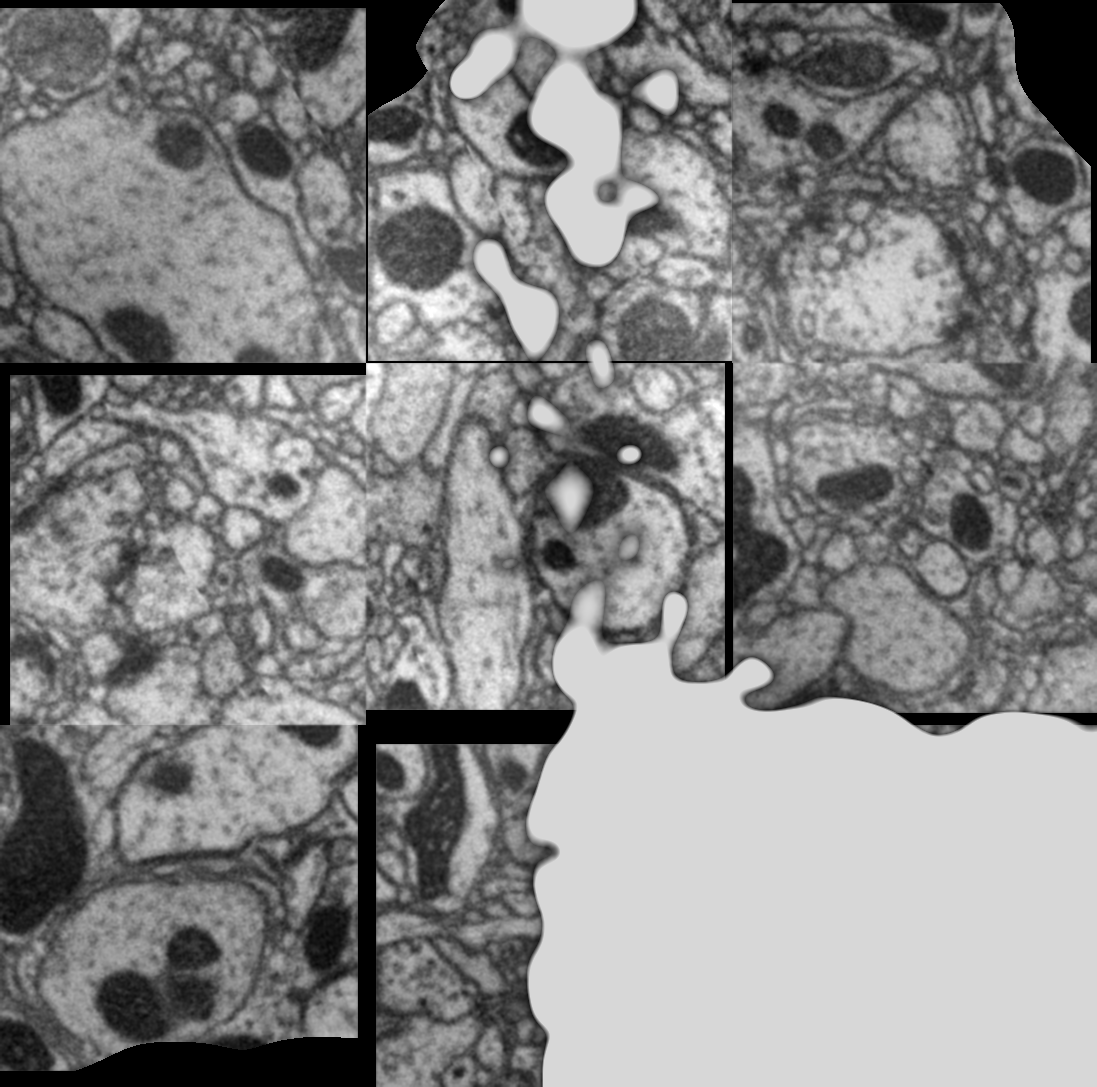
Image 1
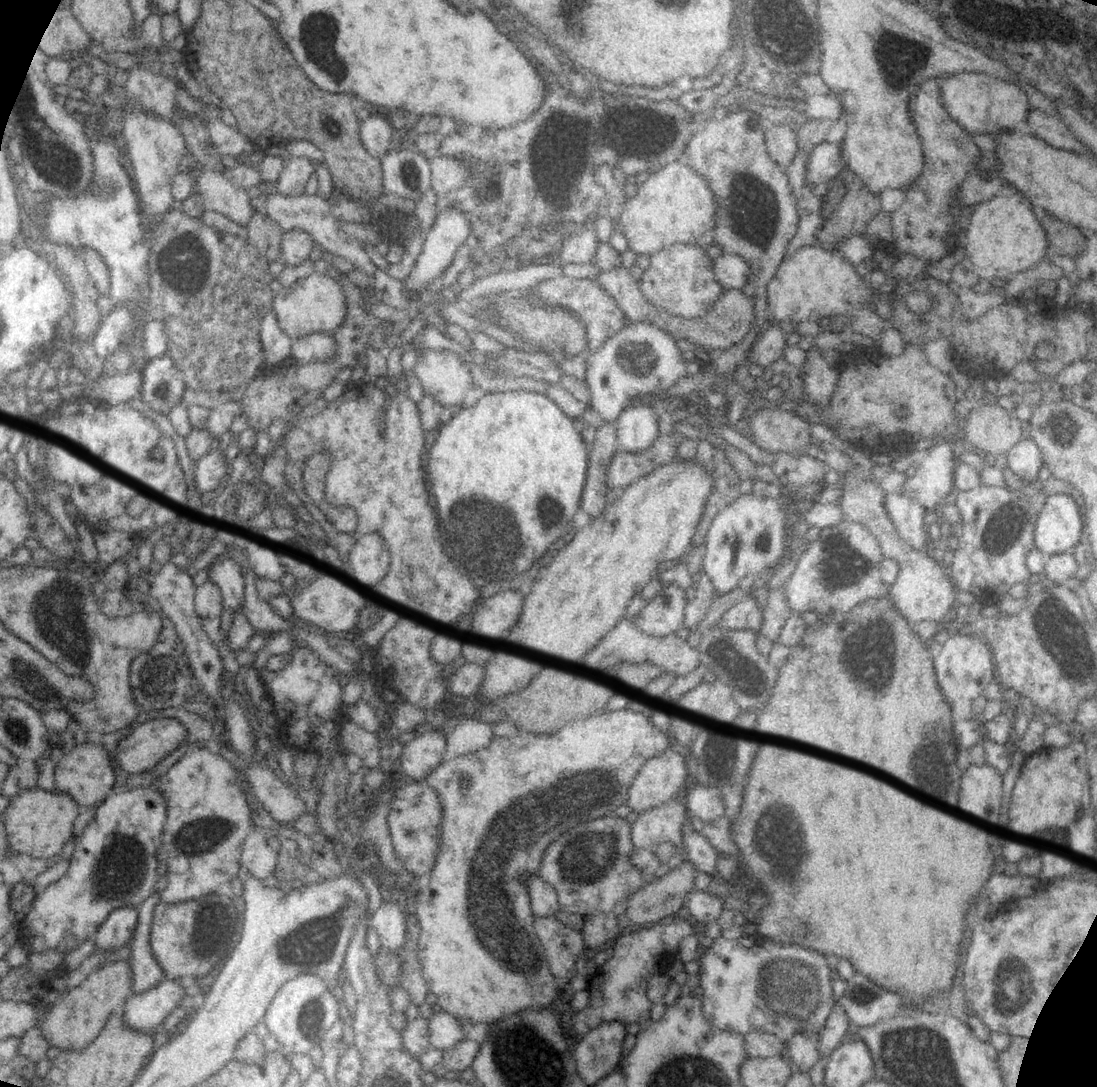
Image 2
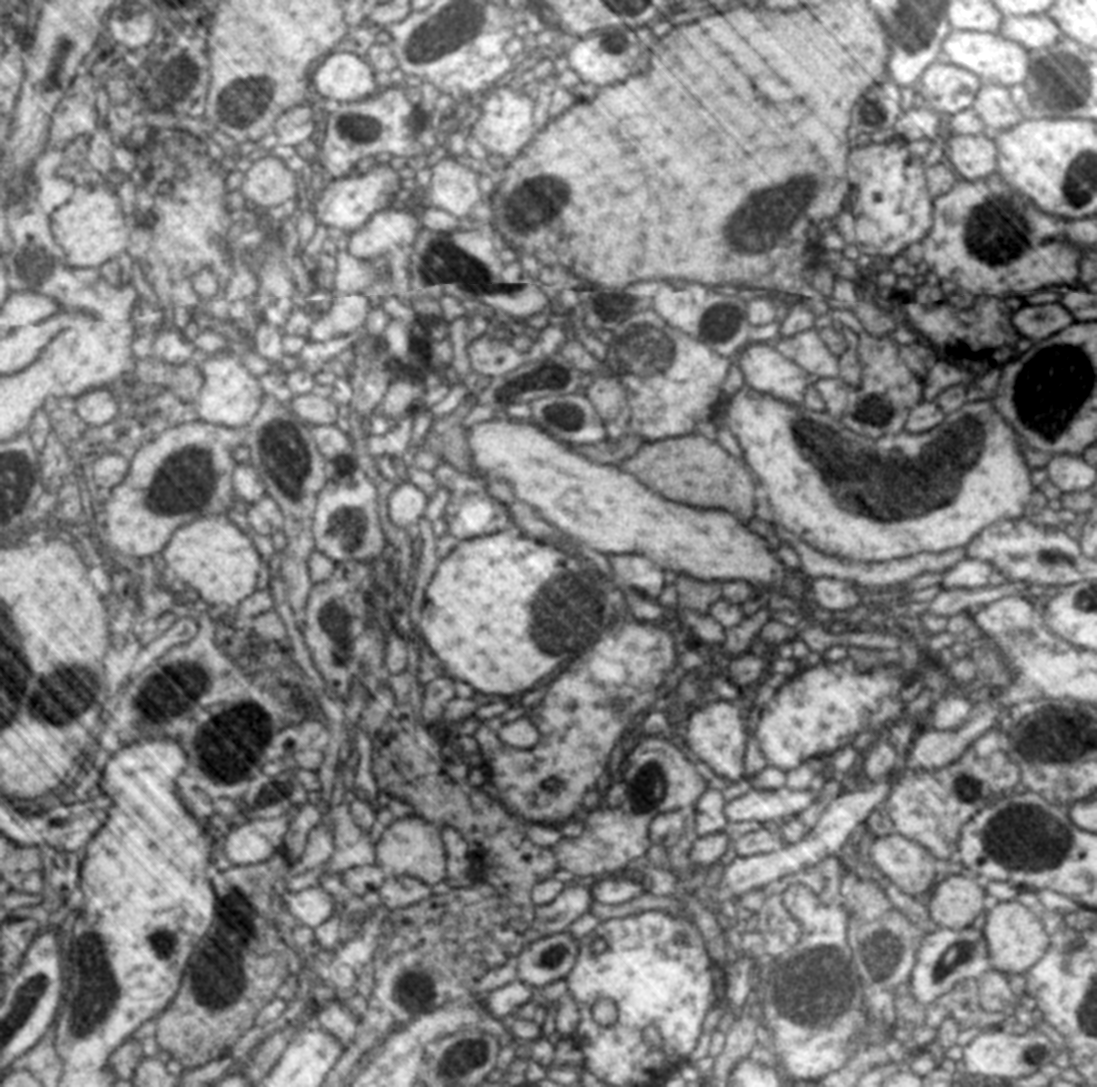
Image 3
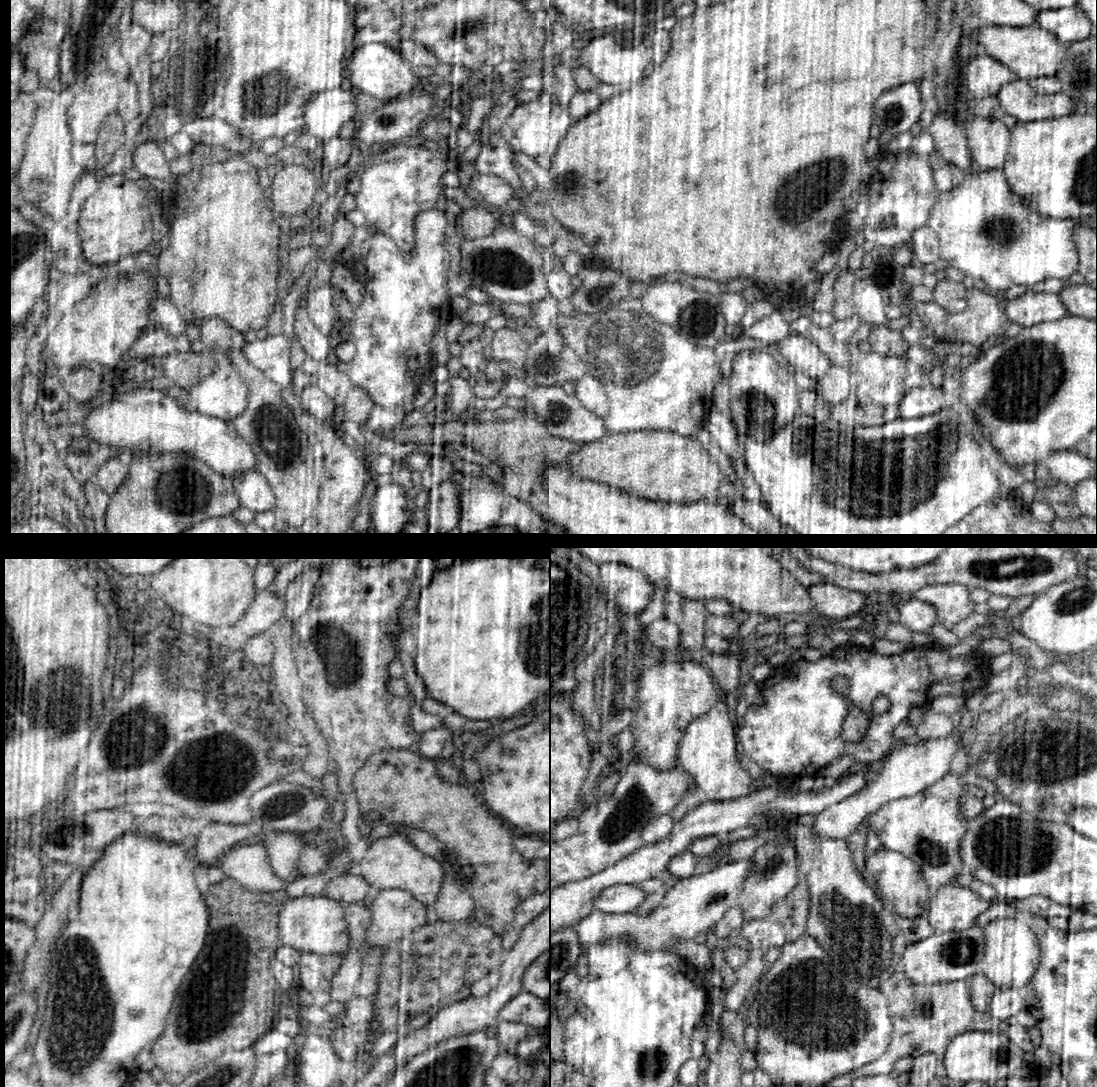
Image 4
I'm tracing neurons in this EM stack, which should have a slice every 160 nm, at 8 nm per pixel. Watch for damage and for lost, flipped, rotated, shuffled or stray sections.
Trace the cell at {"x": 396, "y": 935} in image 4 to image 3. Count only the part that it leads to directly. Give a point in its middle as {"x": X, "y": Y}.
{"x": 397, "y": 892}

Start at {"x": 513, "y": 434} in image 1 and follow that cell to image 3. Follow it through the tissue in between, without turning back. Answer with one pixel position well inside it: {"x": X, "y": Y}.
{"x": 639, "y": 572}

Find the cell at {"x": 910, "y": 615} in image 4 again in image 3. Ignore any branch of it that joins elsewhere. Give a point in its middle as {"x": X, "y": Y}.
{"x": 948, "y": 602}

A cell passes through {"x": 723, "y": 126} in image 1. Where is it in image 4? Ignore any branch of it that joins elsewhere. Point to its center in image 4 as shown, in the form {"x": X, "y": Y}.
{"x": 953, "y": 602}

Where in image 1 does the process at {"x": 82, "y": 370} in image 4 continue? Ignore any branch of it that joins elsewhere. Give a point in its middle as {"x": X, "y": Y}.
{"x": 261, "y": 622}

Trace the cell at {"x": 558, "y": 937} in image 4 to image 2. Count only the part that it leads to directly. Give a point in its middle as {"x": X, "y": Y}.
{"x": 162, "y": 387}

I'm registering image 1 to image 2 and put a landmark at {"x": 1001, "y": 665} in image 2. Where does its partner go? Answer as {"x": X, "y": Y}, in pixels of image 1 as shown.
{"x": 885, "y": 423}

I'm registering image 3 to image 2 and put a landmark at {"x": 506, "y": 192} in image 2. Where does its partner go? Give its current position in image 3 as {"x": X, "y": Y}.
{"x": 243, "y": 702}

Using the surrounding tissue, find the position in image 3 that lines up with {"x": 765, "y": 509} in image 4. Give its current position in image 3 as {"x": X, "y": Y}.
{"x": 782, "y": 518}

